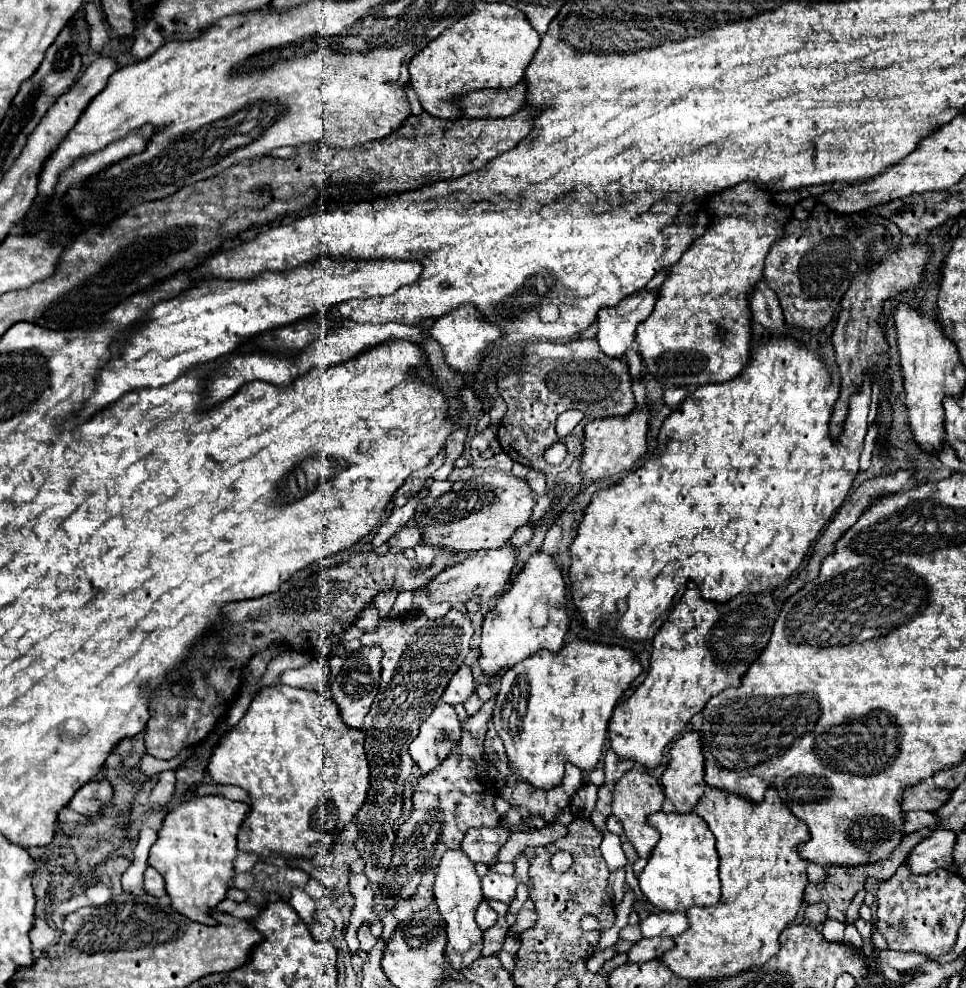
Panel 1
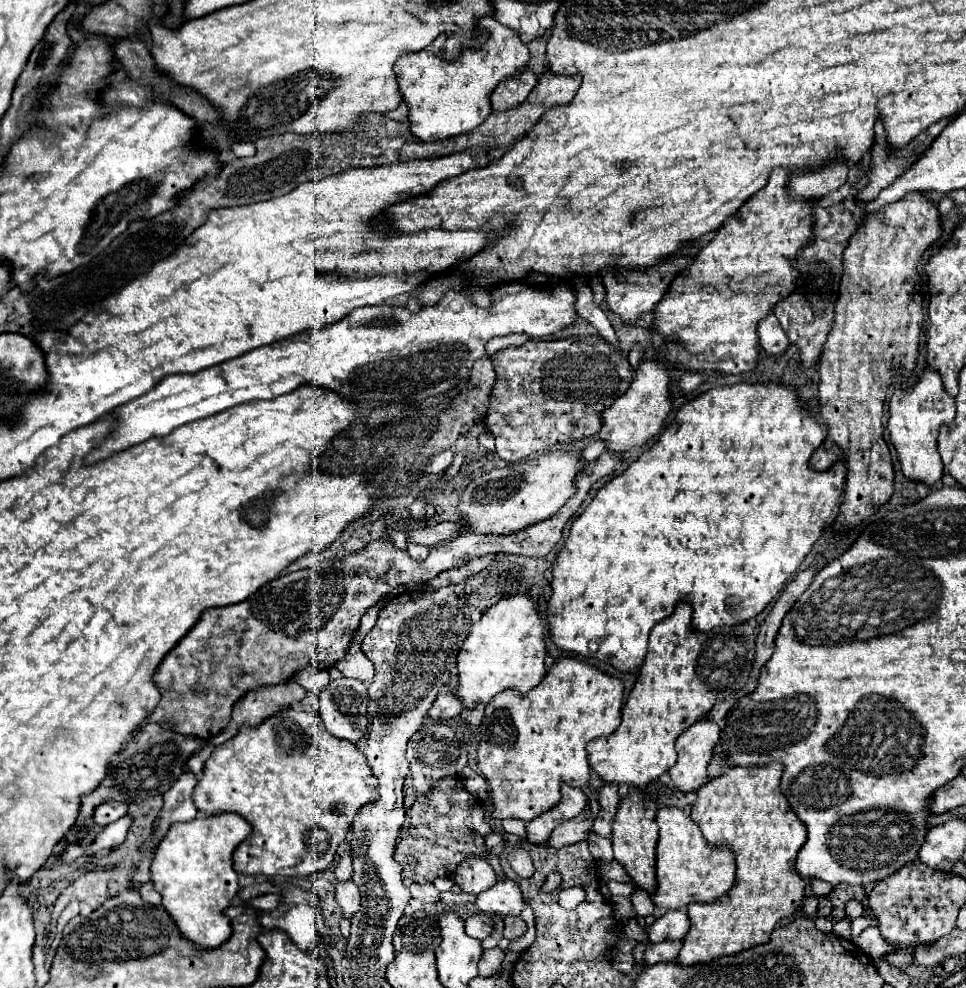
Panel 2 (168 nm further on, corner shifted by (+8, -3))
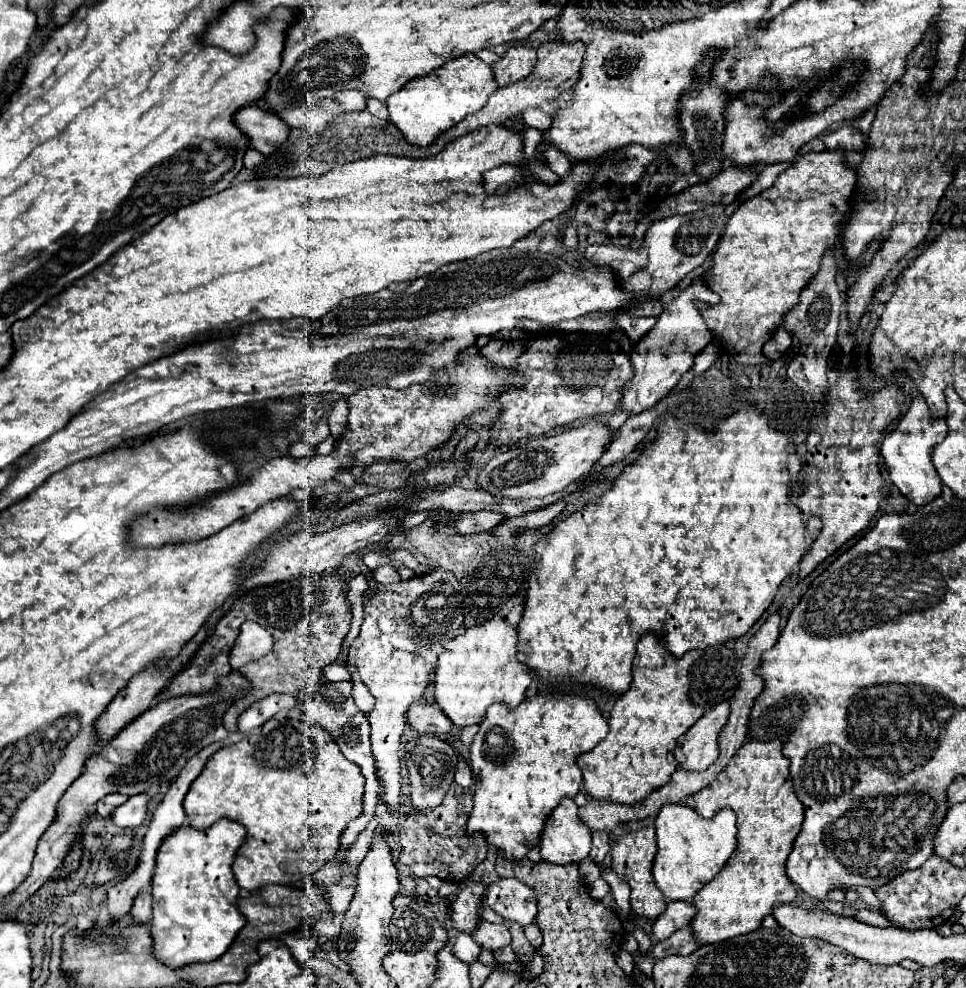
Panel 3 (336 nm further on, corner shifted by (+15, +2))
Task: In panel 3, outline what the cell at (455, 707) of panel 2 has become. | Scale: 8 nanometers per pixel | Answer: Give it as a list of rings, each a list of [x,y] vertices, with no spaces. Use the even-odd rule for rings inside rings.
[[[413,703],[407,709],[407,723],[417,733],[429,733],[445,741],[453,741],[451,739],[453,727],[447,727],[449,719],[445,719],[445,715],[441,715],[441,711],[433,707],[433,703]]]

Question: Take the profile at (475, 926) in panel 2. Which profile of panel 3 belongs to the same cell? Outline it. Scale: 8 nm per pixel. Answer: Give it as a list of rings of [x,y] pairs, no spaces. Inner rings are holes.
[[[481,921],[481,927],[473,931],[473,941],[483,949],[497,951],[511,943],[511,933],[507,931],[505,925],[493,925],[493,923]]]

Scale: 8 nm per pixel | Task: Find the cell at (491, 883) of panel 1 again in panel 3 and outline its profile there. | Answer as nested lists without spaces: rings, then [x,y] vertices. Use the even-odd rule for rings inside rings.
[[[499,879],[485,891],[483,905],[491,907],[503,919],[529,925],[537,915],[537,893],[519,879]]]

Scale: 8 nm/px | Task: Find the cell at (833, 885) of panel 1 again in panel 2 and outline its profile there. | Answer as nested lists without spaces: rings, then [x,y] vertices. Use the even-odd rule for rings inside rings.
[[[838,884],[838,886],[834,886],[834,890],[826,898],[832,902],[832,920],[838,922],[838,920],[842,920],[846,916],[844,906],[846,906],[848,900],[854,898],[854,894],[848,896],[848,884]]]

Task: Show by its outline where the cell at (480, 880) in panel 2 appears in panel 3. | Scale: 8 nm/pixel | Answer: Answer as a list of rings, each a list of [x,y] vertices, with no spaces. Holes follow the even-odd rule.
[[[467,885],[461,889],[459,897],[451,905],[451,921],[457,931],[467,935],[475,931],[477,923],[481,921],[479,909],[481,909],[483,895],[485,895],[483,885]]]

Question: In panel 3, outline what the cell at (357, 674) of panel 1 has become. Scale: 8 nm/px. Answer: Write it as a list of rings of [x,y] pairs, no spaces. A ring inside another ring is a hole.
[[[341,681],[341,683],[325,683],[321,685],[315,693],[313,699],[303,707],[303,713],[309,717],[311,723],[321,725],[325,731],[329,731],[329,735],[333,737],[333,741],[339,745],[341,753],[359,765],[363,777],[365,777],[365,795],[363,795],[363,813],[353,819],[349,823],[349,827],[345,829],[345,833],[341,835],[341,843],[343,847],[349,847],[357,841],[357,835],[365,829],[365,825],[375,817],[375,807],[379,801],[379,791],[381,791],[381,783],[377,779],[377,769],[375,769],[375,759],[373,759],[373,751],[371,751],[371,739],[369,739],[369,723],[367,717],[357,709],[353,695],[351,695],[353,683],[351,681]]]

